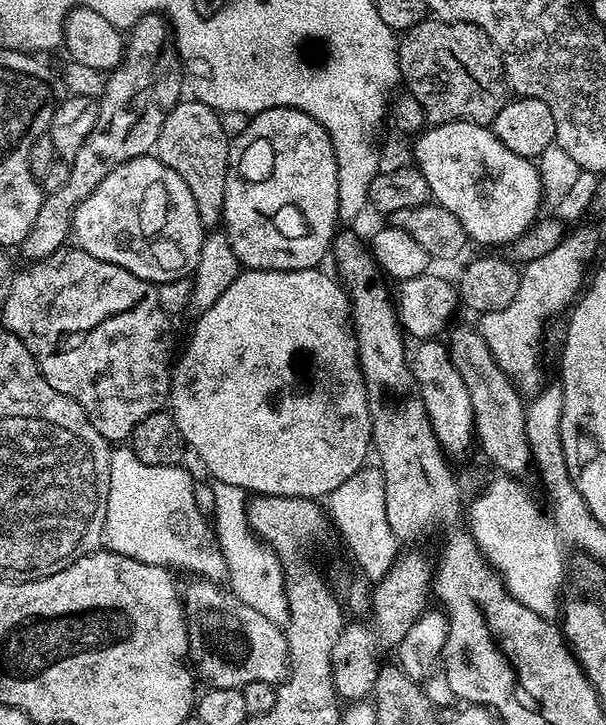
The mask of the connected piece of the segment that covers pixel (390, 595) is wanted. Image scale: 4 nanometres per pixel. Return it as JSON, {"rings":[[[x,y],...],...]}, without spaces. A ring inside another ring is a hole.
{"rings":[[[401,551],[386,575],[375,581],[370,592],[370,615],[357,619],[360,620],[357,624],[345,623],[344,632],[334,646],[332,677],[336,695],[341,701],[358,702],[371,693],[382,667],[380,655],[387,648],[396,650],[406,632],[429,607],[428,596],[430,600],[433,575],[434,564],[431,559],[428,561],[420,552]]]}

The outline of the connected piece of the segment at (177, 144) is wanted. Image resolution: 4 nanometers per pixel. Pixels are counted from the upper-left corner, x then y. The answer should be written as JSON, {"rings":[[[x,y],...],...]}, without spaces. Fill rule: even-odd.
{"rings":[[[195,98],[181,99],[174,105],[166,122],[162,122],[162,134],[154,149],[156,159],[161,160],[178,178],[186,182],[190,194],[194,194],[194,206],[198,206],[198,218],[205,230],[216,230],[224,219],[226,202],[226,178],[228,177],[229,133],[224,133],[221,113]]]}

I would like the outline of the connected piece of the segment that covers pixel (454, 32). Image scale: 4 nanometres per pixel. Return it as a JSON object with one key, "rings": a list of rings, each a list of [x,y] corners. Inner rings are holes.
{"rings":[[[425,18],[403,33],[398,40],[400,79],[406,92],[421,103],[429,125],[466,124],[491,125],[498,110],[510,99],[508,78],[504,75],[504,57],[482,29],[461,20]]]}

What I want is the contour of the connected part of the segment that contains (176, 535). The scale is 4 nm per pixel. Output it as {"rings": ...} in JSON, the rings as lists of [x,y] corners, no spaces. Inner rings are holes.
{"rings":[[[120,446],[112,452],[112,461],[110,462],[110,470],[108,471],[108,497],[106,498],[106,522],[104,523],[103,547],[110,552],[116,552],[120,556],[129,556],[143,564],[158,564],[161,566],[173,566],[178,564],[182,568],[186,568],[193,577],[203,578],[205,580],[223,581],[228,575],[226,570],[226,558],[222,558],[222,550],[218,546],[218,542],[214,538],[213,529],[210,527],[209,521],[198,510],[198,506],[194,506],[194,490],[192,489],[194,477],[187,472],[184,466],[150,466],[146,462],[142,462],[142,458],[138,458],[132,453],[131,447]]]}

